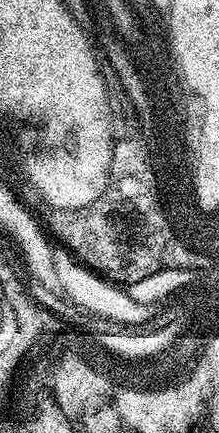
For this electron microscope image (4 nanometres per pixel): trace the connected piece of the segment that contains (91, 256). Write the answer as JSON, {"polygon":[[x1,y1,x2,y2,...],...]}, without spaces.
{"polygon":[[125,177,115,178,96,201,80,209,50,209,45,213,45,230,89,271,113,284,142,283,161,271,176,273,178,263,190,263,182,243,166,231,150,191]]}

